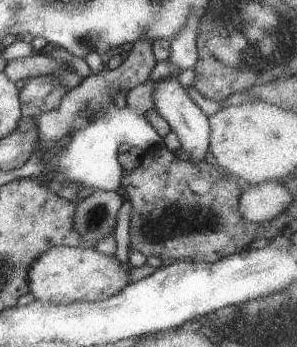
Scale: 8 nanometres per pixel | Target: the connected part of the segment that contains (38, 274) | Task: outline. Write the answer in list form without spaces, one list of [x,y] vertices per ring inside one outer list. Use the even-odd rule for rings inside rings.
[[[54,246],[28,266],[28,292],[37,300],[55,304],[102,301],[118,293],[128,283],[130,268],[129,264],[121,265],[116,257],[101,254],[91,246]]]

